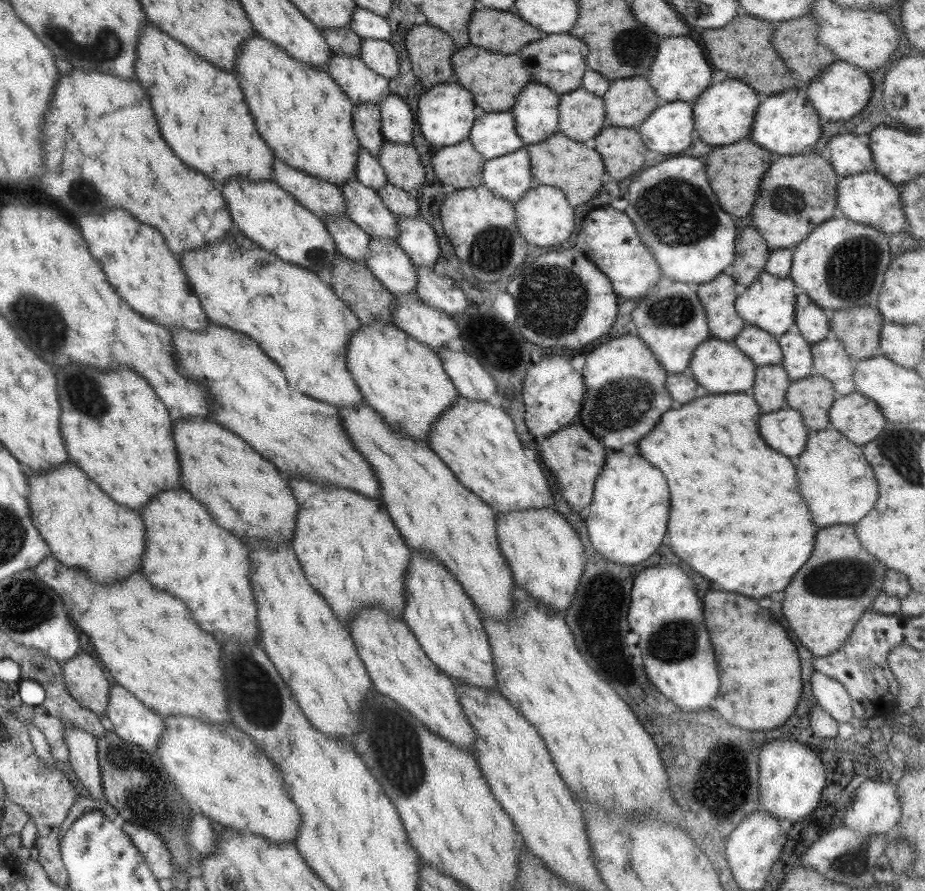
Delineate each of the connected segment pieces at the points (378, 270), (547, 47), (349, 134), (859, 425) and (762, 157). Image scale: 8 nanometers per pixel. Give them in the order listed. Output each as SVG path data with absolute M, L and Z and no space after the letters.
M370 238L365 266L391 295L416 295L415 266L392 241Z
M568 32L561 34L548 34L545 38L531 42L519 50L519 58L523 68L531 76L531 80L545 84L558 95L562 95L580 87L583 74L586 71L588 48L581 39L571 36Z
M257 36L247 40L239 48L235 74L241 80L239 86L243 90L247 108L255 120L255 128L275 158L279 158L295 170L315 178L323 178L325 182L330 182L336 187L355 178L355 160L359 154L360 144L351 124L354 104L343 94L341 88L326 71L311 68L295 58L289 58L289 54L285 54L284 50L279 50L271 42Z
M855 390L835 398L827 416L829 424L857 446L874 439L887 423L875 401Z
M749 138L729 146L715 146L707 154L704 165L707 168L707 181L712 192L715 192L714 195L721 210L734 219L749 215L751 206L755 202L755 190L759 188L761 176L765 174L767 166L771 166L773 160L775 156L771 152L755 146Z

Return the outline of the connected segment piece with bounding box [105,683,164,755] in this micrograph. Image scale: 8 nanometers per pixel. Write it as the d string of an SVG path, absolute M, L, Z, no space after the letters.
M117 683L109 686L105 716L111 721L113 732L119 739L148 754L156 752L164 720L142 706L142 702Z

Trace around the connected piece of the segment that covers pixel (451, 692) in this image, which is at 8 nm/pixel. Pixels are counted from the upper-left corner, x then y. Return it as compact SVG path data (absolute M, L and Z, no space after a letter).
M361 610L361 614L357 618L353 618L349 622L349 634L353 638L356 653L359 654L361 662L367 671L367 676L372 682L373 688L391 698L393 702L397 702L419 725L422 725L432 734L438 735L442 740L449 742L453 747L457 747L467 754L473 755L475 732L471 724L467 722L465 714L460 708L457 695L455 695L455 686L453 680L448 675L443 674L441 670L435 666L421 650L413 633L408 626L395 618L391 618L391 614L385 614L381 610Z

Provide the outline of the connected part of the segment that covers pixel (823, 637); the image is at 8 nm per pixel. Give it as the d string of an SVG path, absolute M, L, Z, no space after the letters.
M833 525L819 530L809 560L795 572L783 592L781 612L791 632L813 656L833 654L853 630L859 616L870 609L875 594L881 591L881 574L885 570L883 564L867 556L855 536L854 525Z

